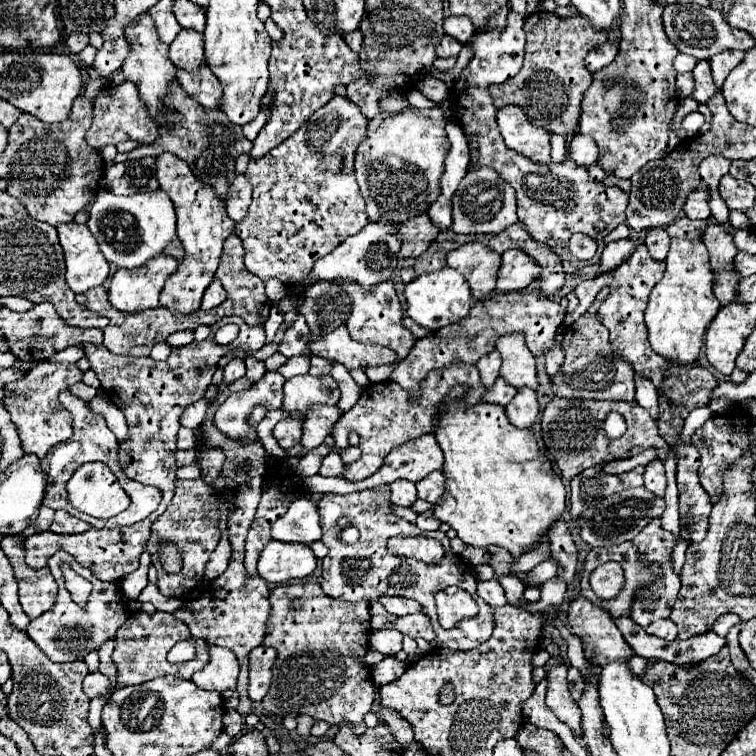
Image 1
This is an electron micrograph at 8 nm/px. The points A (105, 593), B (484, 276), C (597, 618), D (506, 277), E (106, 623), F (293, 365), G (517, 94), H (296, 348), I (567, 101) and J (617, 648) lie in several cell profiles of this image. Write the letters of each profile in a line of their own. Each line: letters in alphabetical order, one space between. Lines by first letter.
A E
B
C J
D
F
G I
H

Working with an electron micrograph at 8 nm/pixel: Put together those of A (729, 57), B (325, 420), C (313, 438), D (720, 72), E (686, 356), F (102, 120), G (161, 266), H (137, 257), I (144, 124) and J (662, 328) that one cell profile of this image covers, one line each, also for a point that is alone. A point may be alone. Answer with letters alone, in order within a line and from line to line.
A D
B C
E J
F I
G
H

